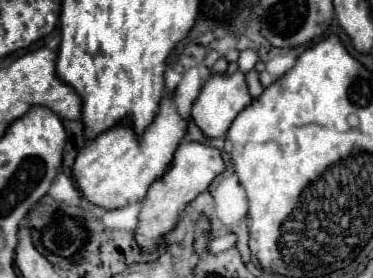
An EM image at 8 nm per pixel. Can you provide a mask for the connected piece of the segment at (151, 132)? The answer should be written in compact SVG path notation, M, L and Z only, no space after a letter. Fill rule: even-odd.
M165 97L155 121L143 131L143 135L135 135L131 127L117 125L89 141L79 151L71 169L73 179L81 191L81 199L107 211L143 201L149 185L169 167L173 151L181 143L185 129L187 123L175 111L173 97Z

